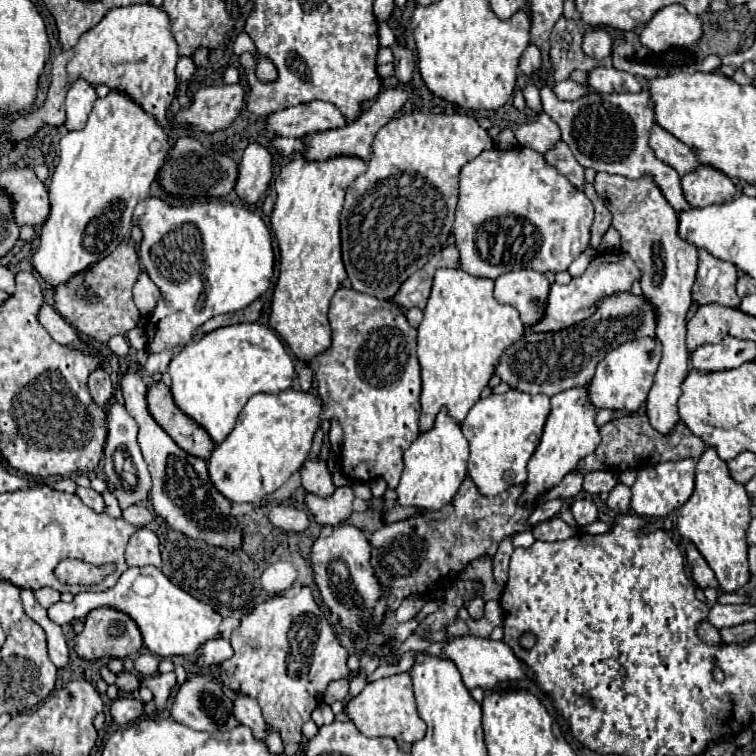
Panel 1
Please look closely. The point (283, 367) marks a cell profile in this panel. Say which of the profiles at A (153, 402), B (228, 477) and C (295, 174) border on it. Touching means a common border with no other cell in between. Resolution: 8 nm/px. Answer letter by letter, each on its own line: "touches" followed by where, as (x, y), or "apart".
A: touches (190, 418)
B: touches (245, 405)
C: touches (282, 340)

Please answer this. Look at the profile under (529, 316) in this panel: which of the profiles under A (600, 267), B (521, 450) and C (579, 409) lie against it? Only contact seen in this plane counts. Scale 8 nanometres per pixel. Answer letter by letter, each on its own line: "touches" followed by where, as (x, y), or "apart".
A: touches (545, 309)
B: apart
C: apart

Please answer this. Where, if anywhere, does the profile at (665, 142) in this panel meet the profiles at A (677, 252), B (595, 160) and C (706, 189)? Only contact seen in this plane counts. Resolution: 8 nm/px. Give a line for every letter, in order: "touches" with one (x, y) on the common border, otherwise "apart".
A: apart
B: touches (657, 157)
C: touches (691, 171)

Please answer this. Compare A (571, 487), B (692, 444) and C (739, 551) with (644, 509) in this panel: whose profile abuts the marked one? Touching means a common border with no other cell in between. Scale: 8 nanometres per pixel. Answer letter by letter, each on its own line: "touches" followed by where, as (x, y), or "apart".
A: apart
B: touches (667, 460)
C: touches (693, 488)

